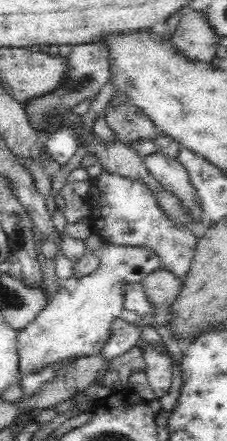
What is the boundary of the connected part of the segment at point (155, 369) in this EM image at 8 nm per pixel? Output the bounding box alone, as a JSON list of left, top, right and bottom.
[140,343,173,400]

